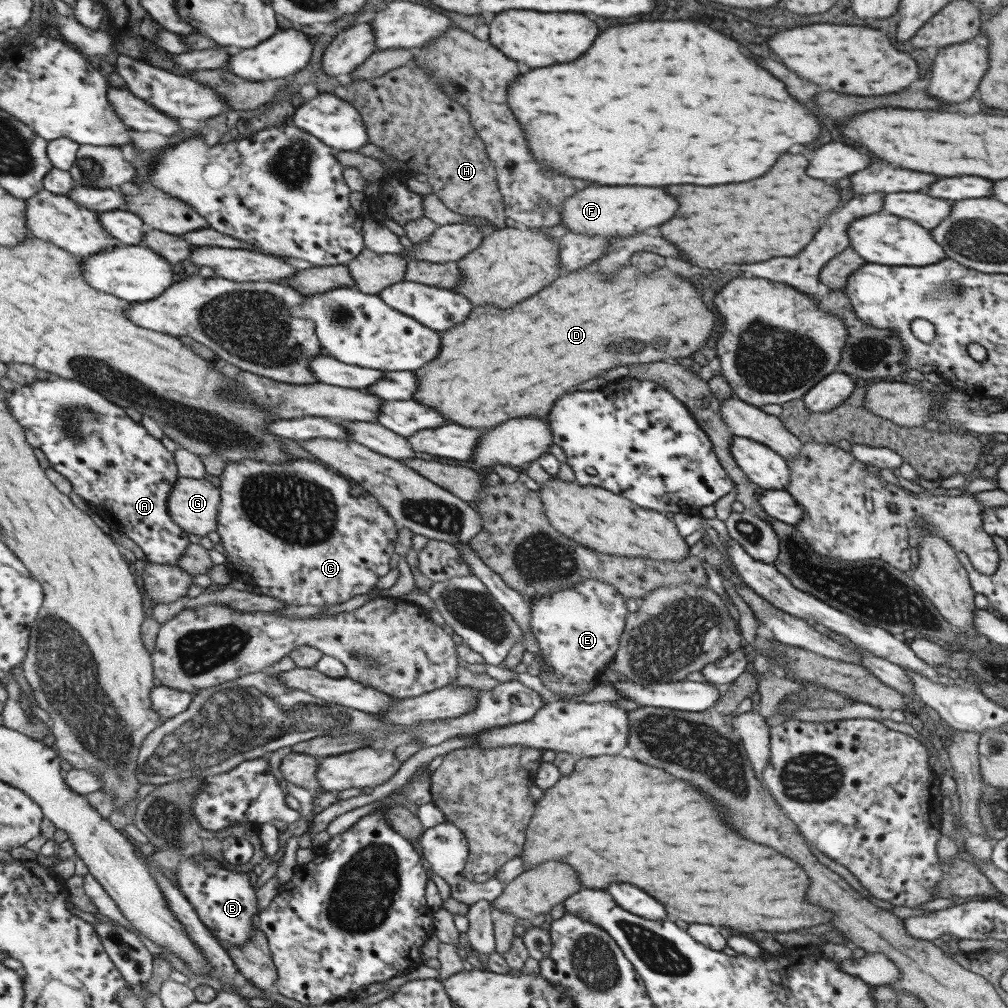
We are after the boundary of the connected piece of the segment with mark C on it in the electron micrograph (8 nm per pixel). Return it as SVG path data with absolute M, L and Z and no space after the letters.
M244 459L236 462L228 462L224 472L219 476L221 480L220 492L221 503L219 506L219 514L216 517L218 525L216 532L220 536L221 545L226 550L226 567L232 567L234 572L238 572L238 578L244 580L246 584L252 584L258 588L258 592L264 596L272 596L276 600L285 602L285 606L322 606L327 604L336 604L349 601L357 595L363 595L372 591L379 578L390 572L390 559L395 552L396 540L398 539L398 530L394 520L388 515L387 510L378 502L375 496L368 491L354 497L350 493L352 484L350 480L342 477L338 473L332 472L318 462L308 459L294 459L283 463L274 464L268 461L255 461L252 459Z

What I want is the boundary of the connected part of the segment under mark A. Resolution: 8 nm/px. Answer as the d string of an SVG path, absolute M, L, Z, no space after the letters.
M60 377L37 380L31 385L17 386L7 392L6 398L8 410L24 429L28 444L44 452L50 466L70 481L76 494L106 512L114 512L116 524L126 526L124 534L140 546L148 562L178 566L191 543L188 533L170 518L167 502L180 476L173 452L169 452L160 439L150 435L142 423L130 418L120 405L75 380Z

